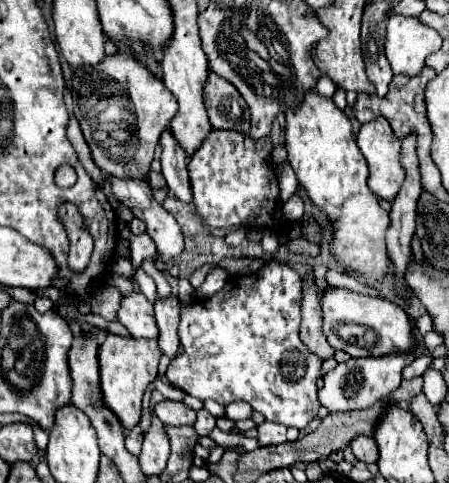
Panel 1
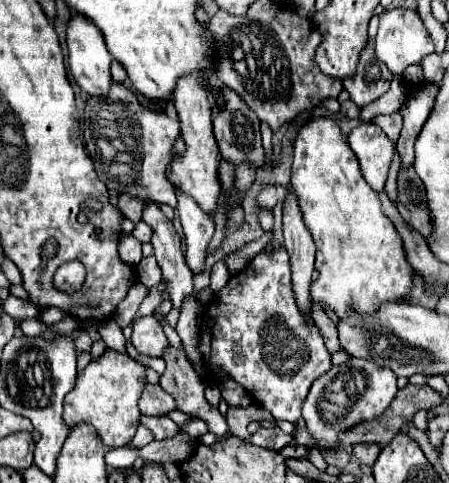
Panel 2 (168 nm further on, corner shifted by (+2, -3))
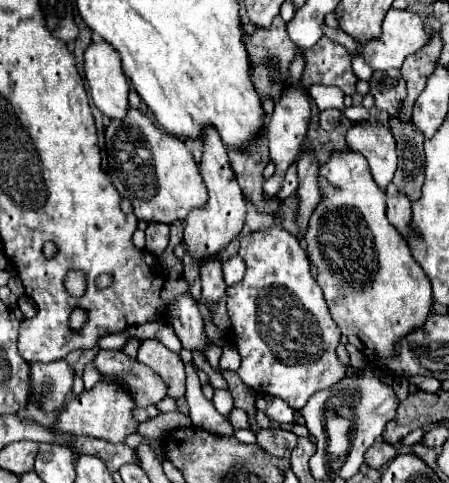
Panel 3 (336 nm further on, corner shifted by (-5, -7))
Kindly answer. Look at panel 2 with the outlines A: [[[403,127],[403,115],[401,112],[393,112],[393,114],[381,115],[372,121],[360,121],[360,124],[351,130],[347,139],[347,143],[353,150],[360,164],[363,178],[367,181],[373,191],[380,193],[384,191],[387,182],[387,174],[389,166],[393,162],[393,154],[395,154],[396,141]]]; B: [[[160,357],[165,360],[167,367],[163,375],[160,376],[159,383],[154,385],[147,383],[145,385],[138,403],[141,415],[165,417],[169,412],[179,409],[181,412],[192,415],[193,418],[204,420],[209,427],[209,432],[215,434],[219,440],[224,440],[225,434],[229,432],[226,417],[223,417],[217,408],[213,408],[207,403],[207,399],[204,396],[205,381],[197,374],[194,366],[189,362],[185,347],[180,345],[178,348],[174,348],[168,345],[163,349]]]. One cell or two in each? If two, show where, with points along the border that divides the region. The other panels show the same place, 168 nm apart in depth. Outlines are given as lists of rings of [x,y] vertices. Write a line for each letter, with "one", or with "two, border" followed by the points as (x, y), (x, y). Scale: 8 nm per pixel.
A: two, border (372, 120), (383, 130), (395, 142)
B: two, border (159, 383), (160, 387), (175, 401), (177, 409)

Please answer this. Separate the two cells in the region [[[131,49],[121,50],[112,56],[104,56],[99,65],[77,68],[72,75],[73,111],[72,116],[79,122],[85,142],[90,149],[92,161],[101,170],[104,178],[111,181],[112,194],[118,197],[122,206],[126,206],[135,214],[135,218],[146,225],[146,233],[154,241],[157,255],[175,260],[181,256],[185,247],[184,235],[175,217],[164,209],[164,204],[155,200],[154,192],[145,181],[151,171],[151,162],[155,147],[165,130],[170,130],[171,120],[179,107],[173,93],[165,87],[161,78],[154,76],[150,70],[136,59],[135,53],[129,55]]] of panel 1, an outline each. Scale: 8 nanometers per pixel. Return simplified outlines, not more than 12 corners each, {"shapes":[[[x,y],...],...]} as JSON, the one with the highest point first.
{"shapes":[[[131,49],[72,75],[104,178],[147,179],[179,107]],[[109,177],[112,194],[146,225],[157,255],[185,247],[175,217],[145,180]]]}

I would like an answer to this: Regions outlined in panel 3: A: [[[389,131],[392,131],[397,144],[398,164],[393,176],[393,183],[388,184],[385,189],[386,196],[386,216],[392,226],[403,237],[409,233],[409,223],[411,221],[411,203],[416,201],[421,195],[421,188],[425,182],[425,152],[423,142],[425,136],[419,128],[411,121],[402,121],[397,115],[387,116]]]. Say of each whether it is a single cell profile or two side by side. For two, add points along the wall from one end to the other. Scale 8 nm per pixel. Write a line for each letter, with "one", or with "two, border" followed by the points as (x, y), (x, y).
A: two, border (393, 183), (403, 193), (411, 202)

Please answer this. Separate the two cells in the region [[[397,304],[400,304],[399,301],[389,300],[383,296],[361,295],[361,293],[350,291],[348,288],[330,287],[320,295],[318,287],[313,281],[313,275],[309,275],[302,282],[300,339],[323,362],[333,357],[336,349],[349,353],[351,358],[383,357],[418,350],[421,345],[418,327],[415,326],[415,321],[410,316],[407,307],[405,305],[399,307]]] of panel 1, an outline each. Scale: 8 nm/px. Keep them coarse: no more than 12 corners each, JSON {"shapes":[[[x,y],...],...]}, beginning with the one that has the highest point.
{"shapes":[[[313,275],[302,282],[300,339],[323,362],[334,356],[323,334]],[[348,288],[320,295],[323,334],[351,358],[418,350],[407,307]]]}

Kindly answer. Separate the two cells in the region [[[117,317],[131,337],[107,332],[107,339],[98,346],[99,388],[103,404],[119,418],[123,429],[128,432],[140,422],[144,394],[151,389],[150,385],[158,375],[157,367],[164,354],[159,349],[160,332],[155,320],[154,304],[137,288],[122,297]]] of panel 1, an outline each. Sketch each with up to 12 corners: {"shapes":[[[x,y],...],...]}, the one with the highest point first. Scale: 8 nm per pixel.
{"shapes":[[[137,288],[117,317],[133,338],[158,339],[154,304]],[[107,332],[98,346],[103,404],[125,432],[158,375],[158,339]]]}

